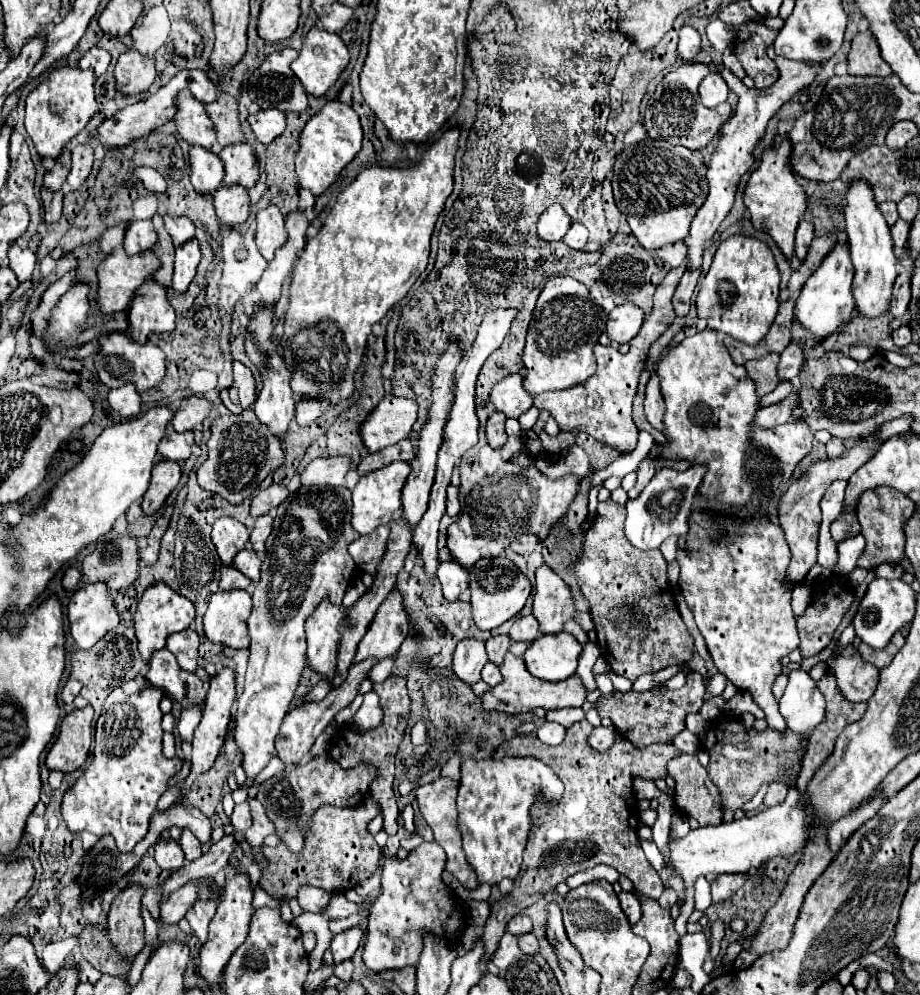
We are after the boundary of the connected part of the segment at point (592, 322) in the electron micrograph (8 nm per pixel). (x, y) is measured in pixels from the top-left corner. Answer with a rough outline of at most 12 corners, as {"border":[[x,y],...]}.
{"border":[[549,278],[527,332],[525,390],[585,382],[607,312]]}

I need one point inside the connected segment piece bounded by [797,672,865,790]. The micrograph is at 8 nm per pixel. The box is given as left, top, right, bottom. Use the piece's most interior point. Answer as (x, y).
(840, 713)

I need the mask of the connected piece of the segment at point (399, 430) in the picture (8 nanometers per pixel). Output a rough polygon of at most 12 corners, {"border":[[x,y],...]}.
{"border":[[383,398],[361,426],[369,452],[407,438],[419,404]]}

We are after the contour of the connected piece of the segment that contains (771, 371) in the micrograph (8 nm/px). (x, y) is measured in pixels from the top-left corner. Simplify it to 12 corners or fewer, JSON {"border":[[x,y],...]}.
{"border":[[767,354],[745,364],[765,396],[779,384],[779,354]]}

